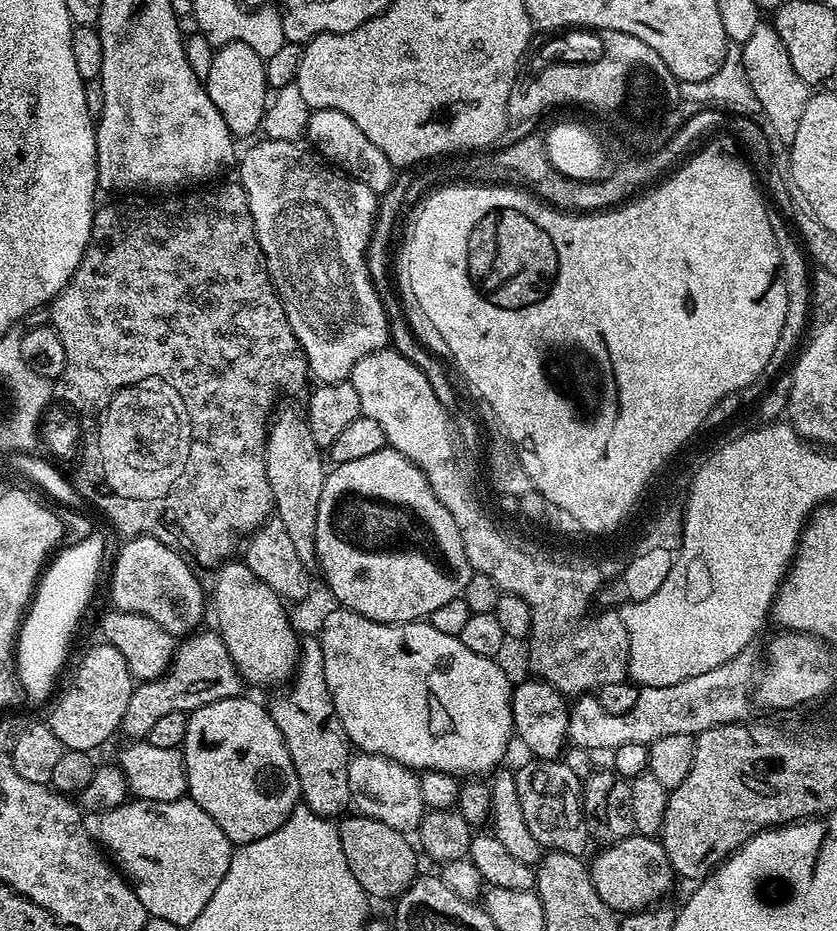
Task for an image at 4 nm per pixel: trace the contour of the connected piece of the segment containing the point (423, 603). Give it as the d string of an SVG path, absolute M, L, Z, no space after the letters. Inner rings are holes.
M387 446L378 450L378 454L370 454L366 458L358 458L354 462L335 465L325 475L322 498L318 502L316 562L318 572L324 575L324 580L328 583L328 588L332 591L332 596L336 599L335 603L339 607L348 608L379 624L411 624L423 621L430 614L434 614L434 610L438 610L438 606L450 602L450 598L463 596L466 582L470 582L473 574L470 562L466 558L466 546L462 546L462 534L458 530L458 525L454 522L450 510L446 510L446 506L442 506L442 502L438 502L426 474L414 462L407 460L401 452L396 452Z

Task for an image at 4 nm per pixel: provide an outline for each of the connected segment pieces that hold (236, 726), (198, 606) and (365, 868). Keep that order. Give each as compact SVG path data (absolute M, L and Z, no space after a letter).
M244 694L231 696L225 700L210 702L198 710L194 710L188 716L186 738L182 745L186 778L188 779L187 795L198 806L202 806L202 810L206 810L206 814L210 814L210 818L214 818L214 822L218 822L218 826L222 826L222 834L226 834L226 838L236 846L258 842L258 838L266 838L266 834L274 834L274 830L278 830L278 826L282 826L282 822L286 822L286 818L298 807L302 800L298 774L294 770L294 762L290 758L290 750L286 750L286 742L274 722L271 711L265 705L263 708L256 700L247 700L246 696Z
M136 534L125 540L128 541L112 564L111 607L154 618L162 630L177 638L197 631L203 625L200 623L204 620L204 604L206 608L206 588L196 577L197 569L179 551L163 544L156 534Z
M359 814L343 817L337 828L346 862L358 884L371 899L393 901L412 885L418 875L417 849L405 833L377 819Z

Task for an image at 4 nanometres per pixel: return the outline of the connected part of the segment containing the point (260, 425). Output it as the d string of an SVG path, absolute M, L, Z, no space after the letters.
M216 182L211 186L201 187L199 190L185 191L177 195L180 196L177 200L168 200L165 204L140 204L137 208L127 208L124 204L108 204L105 208L104 205L97 207L92 218L90 242L82 254L78 270L74 270L70 282L66 282L64 289L56 295L56 299L50 305L50 311L52 311L50 327L58 334L58 338L62 338L62 350L66 350L66 366L59 378L59 383L64 384L64 396L68 399L67 407L80 421L81 444L86 452L86 462L84 462L86 466L82 468L82 478L88 484L100 482L100 480L104 484L106 482L110 484L104 466L102 445L102 430L108 430L108 414L124 414L124 426L138 426L136 444L146 442L146 432L160 432L160 420L164 420L166 426L170 426L168 422L182 420L182 424L176 424L176 426L192 426L196 436L202 432L200 438L194 442L192 452L188 452L188 454L202 456L202 458L182 462L182 466L202 466L202 470L180 470L178 476L174 478L172 494L165 497L165 508L162 508L161 499L153 500L150 504L151 511L156 513L163 511L169 520L177 519L181 523L182 530L188 538L193 540L193 547L196 548L196 553L191 559L201 569L202 567L215 569L221 561L235 553L232 551L236 547L237 549L241 547L245 537L255 532L273 515L272 487L266 478L266 442L270 417L273 415L272 407L275 406L280 392L302 391L303 393L304 383L310 380L308 359L305 358L300 348L298 338L286 318L286 310L282 306L280 296L276 293L275 286L272 285L272 279L268 273L268 262L264 259L254 230L254 218L250 214L246 190L238 182L220 183Z

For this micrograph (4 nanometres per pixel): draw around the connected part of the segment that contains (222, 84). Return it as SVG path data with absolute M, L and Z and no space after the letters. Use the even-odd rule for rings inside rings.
M238 41L217 47L212 53L208 77L205 75L202 80L210 94L210 102L218 106L218 114L222 114L222 122L226 122L233 137L255 137L261 131L264 113L268 111L270 103L270 89L264 69L265 57L252 50L246 42Z

